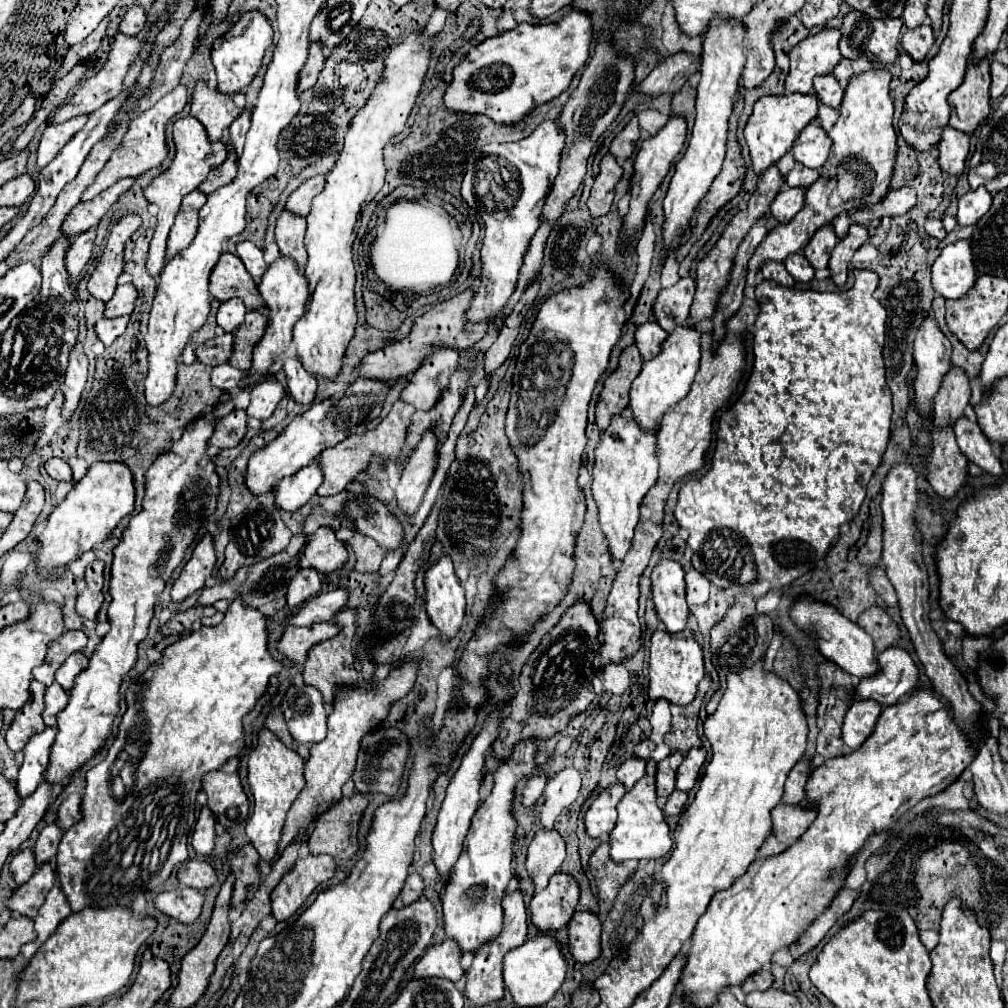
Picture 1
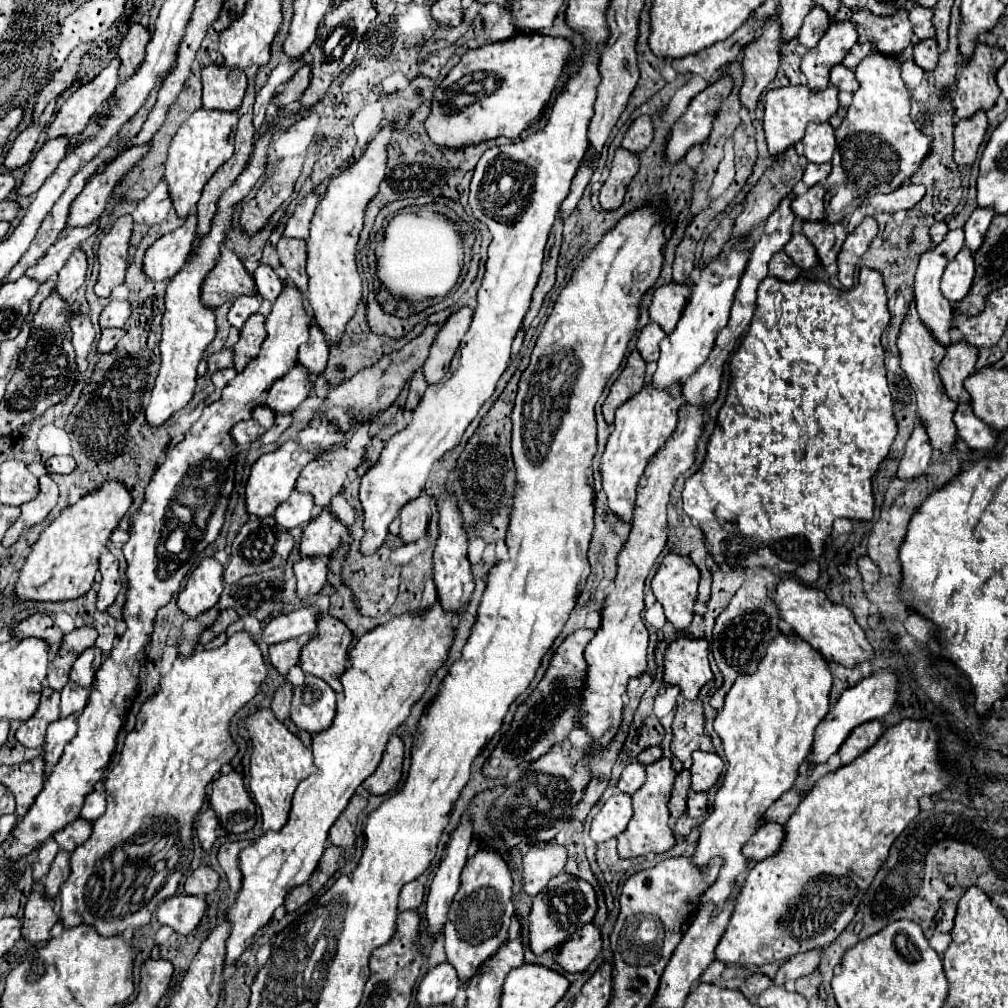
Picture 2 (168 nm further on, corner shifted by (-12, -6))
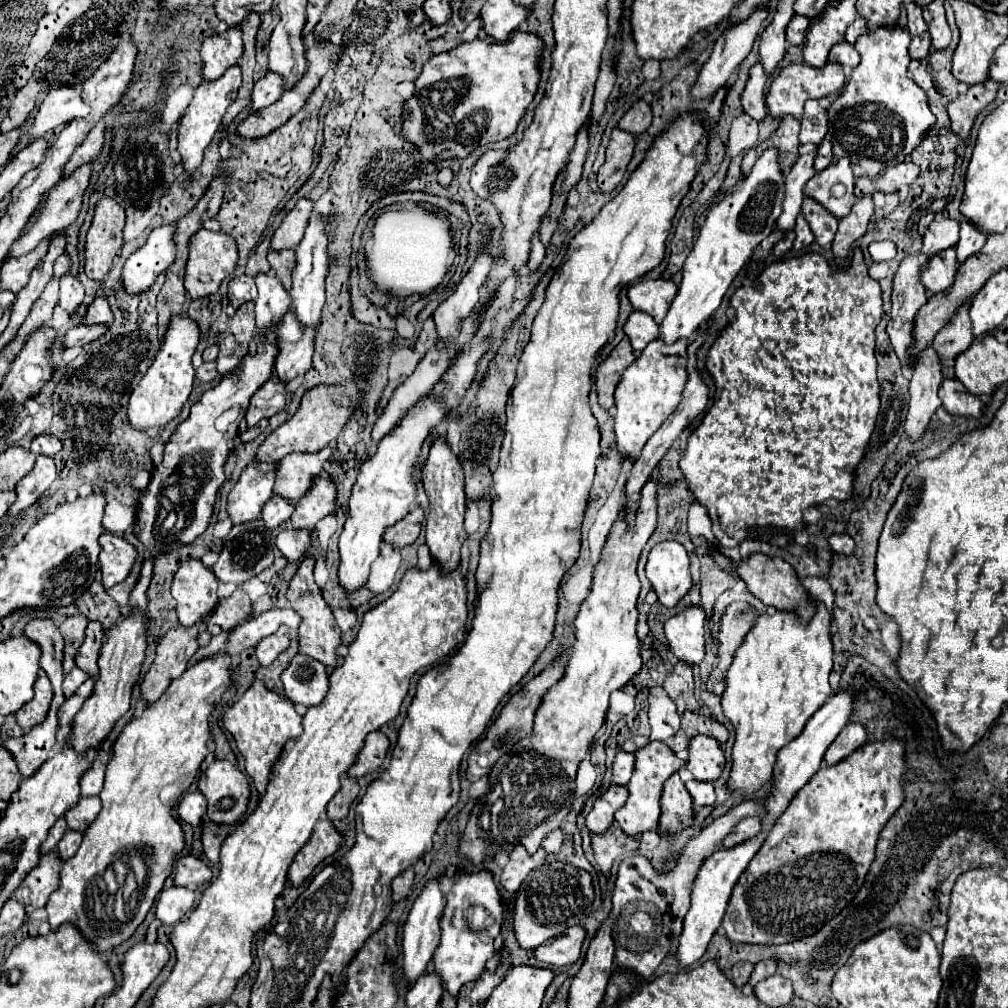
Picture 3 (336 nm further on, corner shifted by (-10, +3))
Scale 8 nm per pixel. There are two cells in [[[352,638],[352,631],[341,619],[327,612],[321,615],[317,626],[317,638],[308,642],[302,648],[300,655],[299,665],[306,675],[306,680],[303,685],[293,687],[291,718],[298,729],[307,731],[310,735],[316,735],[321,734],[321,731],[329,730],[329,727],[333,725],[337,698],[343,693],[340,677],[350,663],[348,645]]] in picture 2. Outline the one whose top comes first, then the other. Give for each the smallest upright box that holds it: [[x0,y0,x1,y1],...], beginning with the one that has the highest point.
[[299,612,352,695],[292,677,338,735]]

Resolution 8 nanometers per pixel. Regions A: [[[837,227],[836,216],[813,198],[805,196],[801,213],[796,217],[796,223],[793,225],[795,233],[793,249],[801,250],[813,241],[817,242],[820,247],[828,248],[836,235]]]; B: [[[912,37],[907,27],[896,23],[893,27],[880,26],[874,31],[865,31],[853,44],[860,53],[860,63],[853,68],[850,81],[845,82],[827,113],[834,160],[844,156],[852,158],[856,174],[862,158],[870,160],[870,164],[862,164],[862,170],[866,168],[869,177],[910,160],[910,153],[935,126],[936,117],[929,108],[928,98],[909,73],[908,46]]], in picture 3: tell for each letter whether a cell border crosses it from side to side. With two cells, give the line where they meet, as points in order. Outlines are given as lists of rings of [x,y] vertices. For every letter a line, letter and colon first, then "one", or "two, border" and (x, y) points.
A: two, border (801, 212), (809, 226), (815, 240)
B: one

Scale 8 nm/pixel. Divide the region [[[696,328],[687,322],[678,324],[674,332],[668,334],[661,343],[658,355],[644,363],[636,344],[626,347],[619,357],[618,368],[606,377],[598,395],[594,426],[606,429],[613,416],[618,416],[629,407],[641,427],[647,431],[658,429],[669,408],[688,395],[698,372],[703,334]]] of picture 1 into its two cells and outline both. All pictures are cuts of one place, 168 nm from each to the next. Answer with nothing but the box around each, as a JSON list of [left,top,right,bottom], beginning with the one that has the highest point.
[[629,322,702,431],[594,344,643,430]]

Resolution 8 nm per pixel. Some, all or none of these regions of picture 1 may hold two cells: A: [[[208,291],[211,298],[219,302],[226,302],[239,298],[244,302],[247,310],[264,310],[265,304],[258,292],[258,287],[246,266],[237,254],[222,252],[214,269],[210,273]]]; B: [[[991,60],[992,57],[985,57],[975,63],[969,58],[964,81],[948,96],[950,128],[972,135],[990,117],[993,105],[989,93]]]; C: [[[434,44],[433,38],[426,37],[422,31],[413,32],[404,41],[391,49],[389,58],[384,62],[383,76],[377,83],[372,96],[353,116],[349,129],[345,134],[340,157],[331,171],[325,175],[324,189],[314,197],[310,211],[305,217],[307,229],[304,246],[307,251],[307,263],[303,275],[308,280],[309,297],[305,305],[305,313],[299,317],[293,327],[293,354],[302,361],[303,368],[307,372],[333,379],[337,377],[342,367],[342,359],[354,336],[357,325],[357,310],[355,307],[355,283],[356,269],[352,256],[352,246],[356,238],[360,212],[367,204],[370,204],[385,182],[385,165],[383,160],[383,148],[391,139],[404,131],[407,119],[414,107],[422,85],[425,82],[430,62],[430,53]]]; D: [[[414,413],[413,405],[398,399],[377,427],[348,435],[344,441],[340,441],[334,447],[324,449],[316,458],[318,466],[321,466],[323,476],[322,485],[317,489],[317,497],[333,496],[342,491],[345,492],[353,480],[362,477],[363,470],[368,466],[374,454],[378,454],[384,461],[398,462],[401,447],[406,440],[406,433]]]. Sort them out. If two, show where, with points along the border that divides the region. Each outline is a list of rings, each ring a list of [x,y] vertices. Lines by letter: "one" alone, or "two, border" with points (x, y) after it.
A: one
B: one
C: one
D: one

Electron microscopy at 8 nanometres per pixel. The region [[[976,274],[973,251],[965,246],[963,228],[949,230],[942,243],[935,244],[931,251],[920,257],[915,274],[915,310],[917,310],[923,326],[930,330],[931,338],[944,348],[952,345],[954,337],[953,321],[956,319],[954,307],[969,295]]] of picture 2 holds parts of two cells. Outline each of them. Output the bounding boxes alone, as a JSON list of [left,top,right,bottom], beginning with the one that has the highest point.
[[915,228,965,348],[940,246,976,307]]

